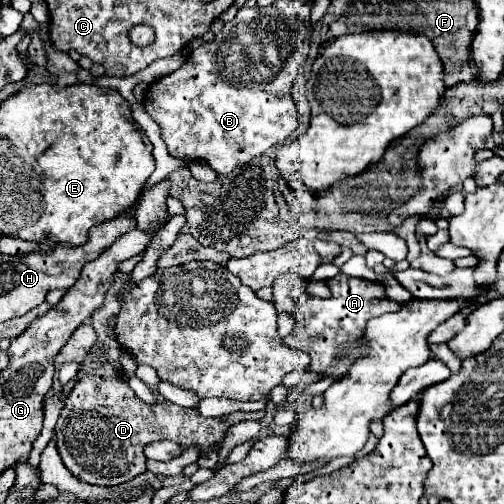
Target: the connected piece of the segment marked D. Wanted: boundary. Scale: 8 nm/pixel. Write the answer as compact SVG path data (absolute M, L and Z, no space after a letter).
M92 376L82 378L66 398L56 424L56 440L64 466L78 480L96 486L118 486L144 472L142 450L148 442L168 438L180 444L182 450L194 446L198 452L210 452L224 440L228 428L222 418L204 418L198 410L186 410L168 400L146 404L122 376Z

